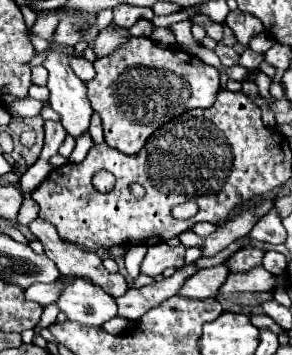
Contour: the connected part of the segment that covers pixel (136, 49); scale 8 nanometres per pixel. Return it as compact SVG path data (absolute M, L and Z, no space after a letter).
M134 36L120 50L96 62L96 78L86 82L86 86L88 86L88 100L92 108L102 116L106 144L124 154L136 154L140 152L144 142L150 138L150 134L156 132L162 124L184 114L186 110L210 108L220 90L220 72L214 66L204 64L200 58L188 52L182 52L178 46L162 48L154 44L150 38Z

